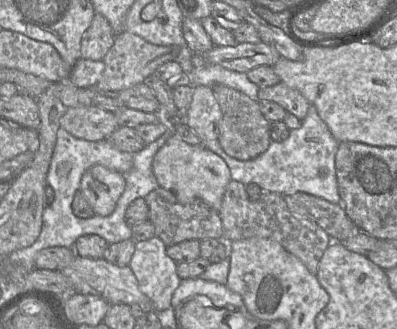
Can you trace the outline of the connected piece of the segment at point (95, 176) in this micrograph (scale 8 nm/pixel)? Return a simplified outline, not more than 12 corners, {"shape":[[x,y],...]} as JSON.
{"shape":[[87,169],[80,190],[99,216],[109,216],[125,189],[123,174]]}

